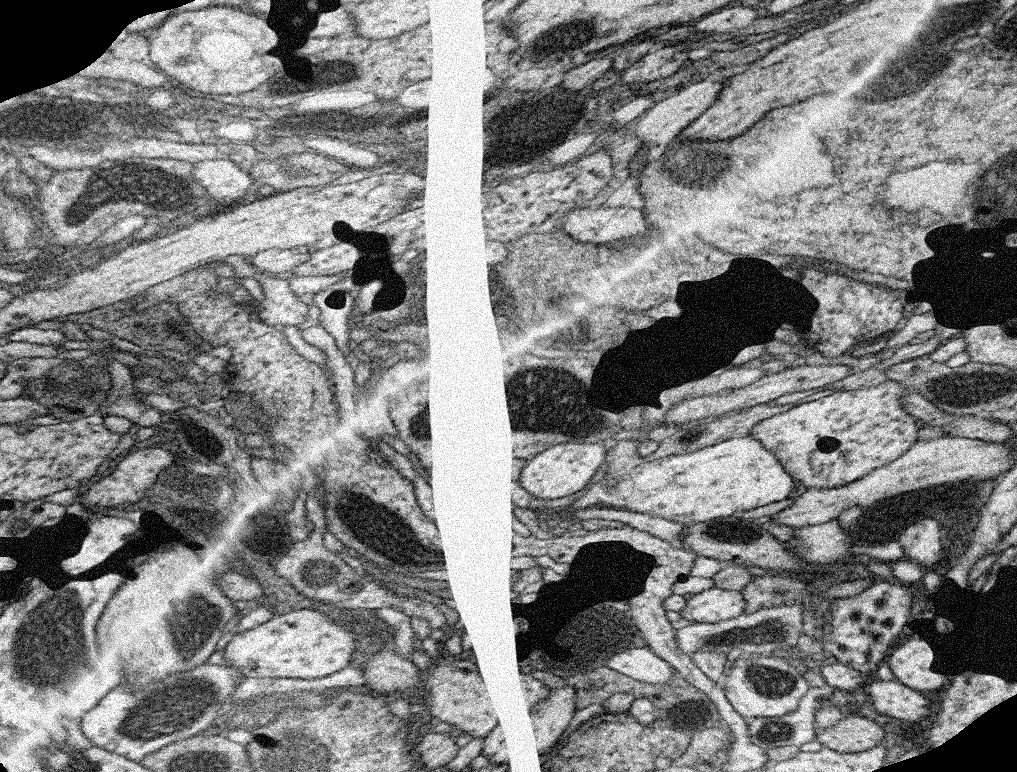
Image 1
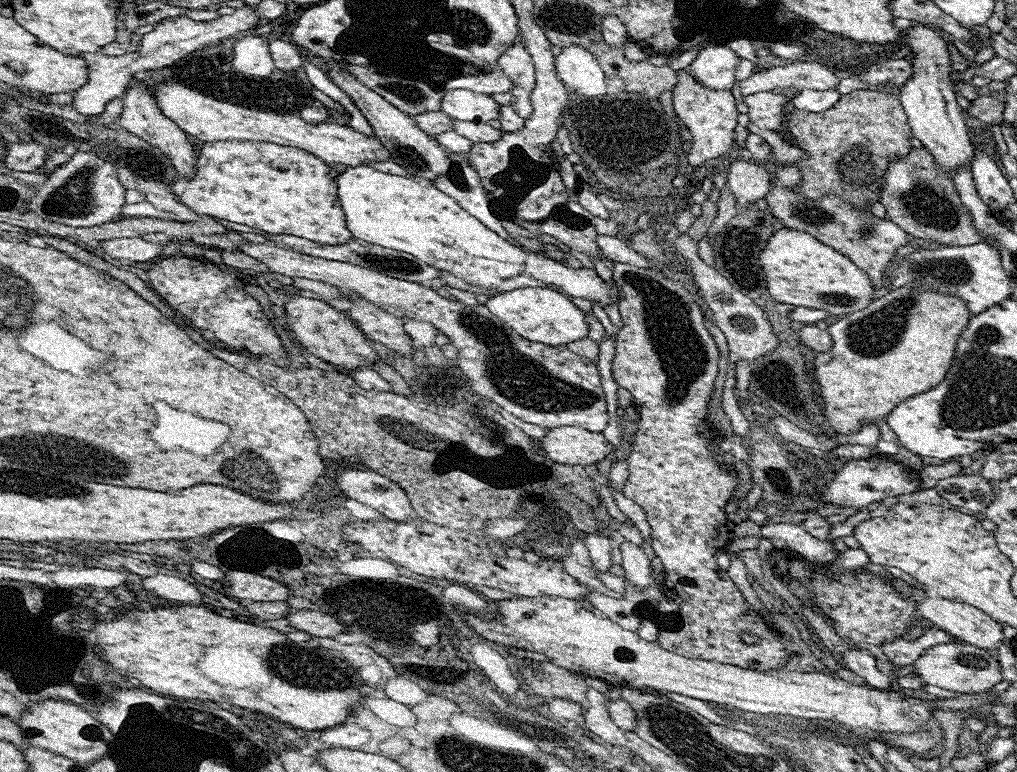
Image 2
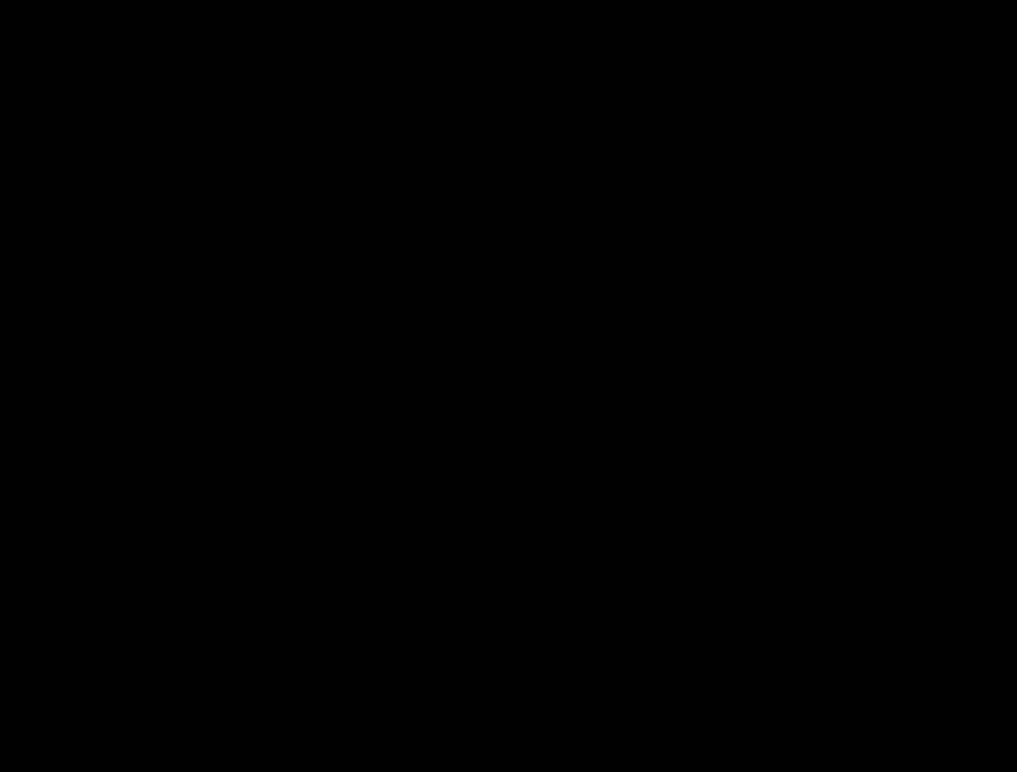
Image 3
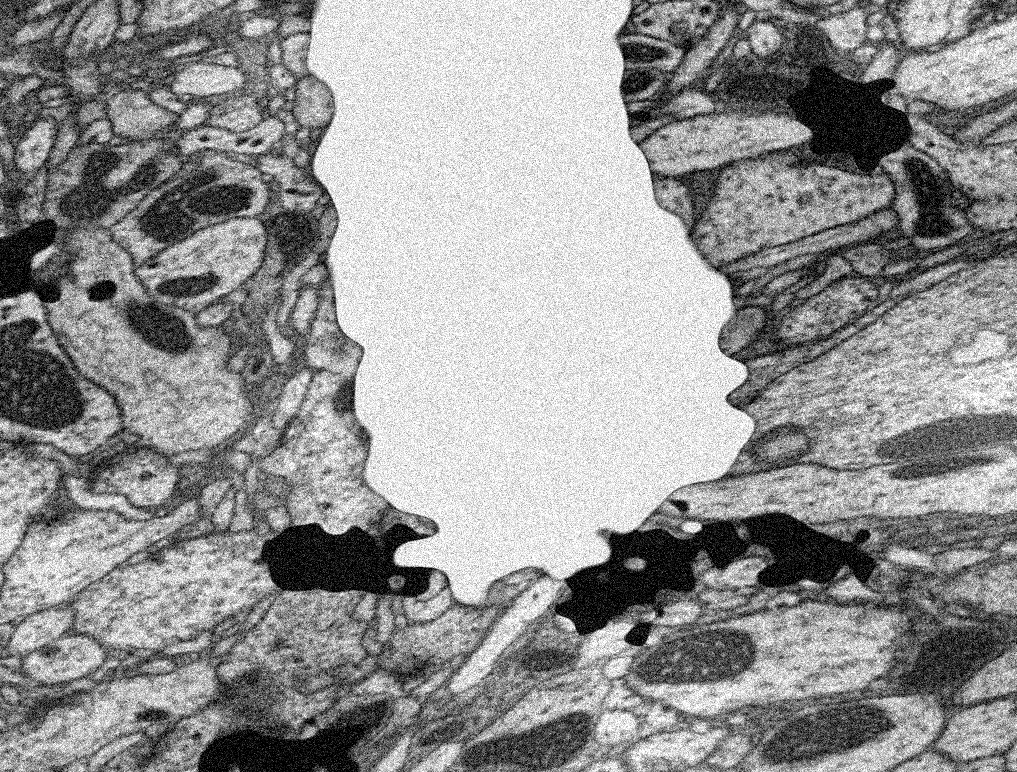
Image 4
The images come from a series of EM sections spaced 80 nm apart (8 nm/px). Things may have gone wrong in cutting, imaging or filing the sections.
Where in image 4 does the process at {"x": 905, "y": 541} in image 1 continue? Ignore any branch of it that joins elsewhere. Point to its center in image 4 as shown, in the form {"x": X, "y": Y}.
{"x": 763, "y": 38}

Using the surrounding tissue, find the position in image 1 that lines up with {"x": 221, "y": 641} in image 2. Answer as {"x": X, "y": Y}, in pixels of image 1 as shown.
{"x": 650, "y": 5}

